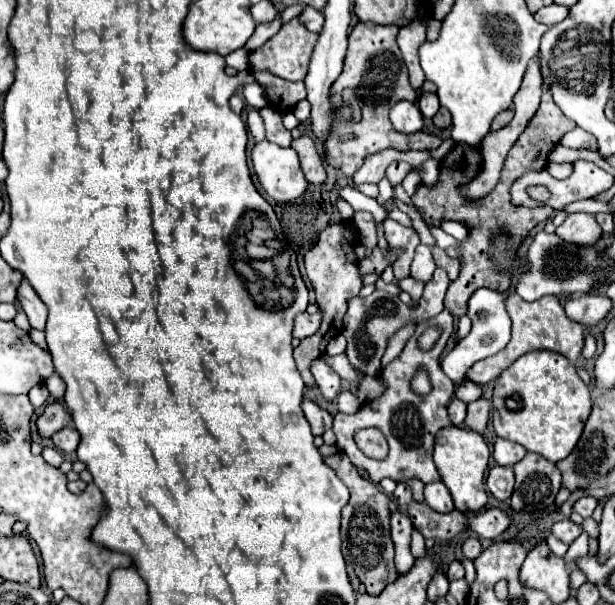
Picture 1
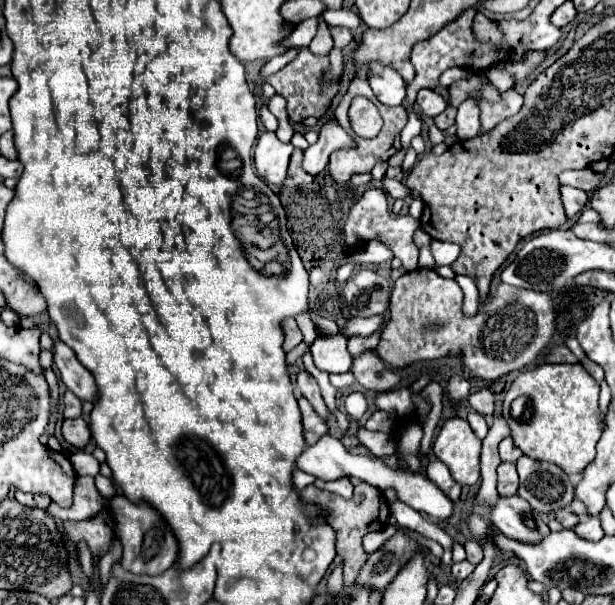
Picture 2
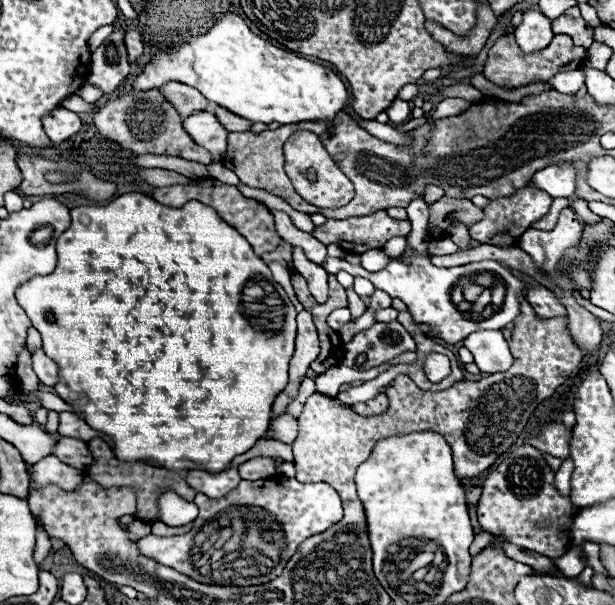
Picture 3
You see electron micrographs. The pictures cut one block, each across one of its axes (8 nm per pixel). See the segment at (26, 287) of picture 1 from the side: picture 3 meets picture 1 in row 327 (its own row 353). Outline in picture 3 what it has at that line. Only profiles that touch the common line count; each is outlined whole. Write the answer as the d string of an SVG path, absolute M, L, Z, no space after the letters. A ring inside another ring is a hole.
M42 348L32 352L32 366L34 366L34 372L38 374L42 384L46 384L46 386L56 384L56 380L58 380L58 366L44 354Z

